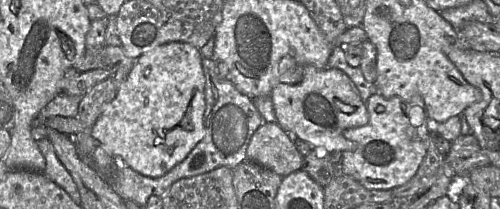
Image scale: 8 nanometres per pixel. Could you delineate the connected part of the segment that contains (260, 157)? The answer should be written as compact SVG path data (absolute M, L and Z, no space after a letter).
M275 122L261 125L247 147L247 160L286 176L301 170L303 156L287 132Z

